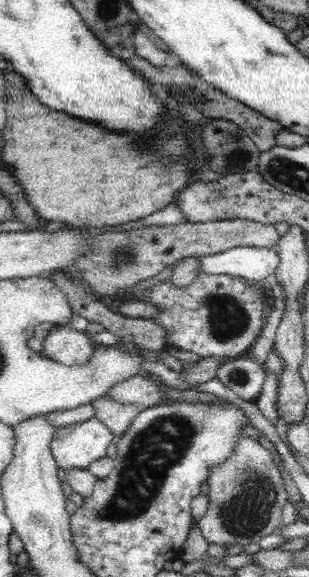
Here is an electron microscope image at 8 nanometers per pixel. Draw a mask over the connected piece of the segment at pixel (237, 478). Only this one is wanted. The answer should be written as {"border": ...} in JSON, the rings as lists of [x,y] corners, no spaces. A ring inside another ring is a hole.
{"border":[[[232,451],[223,462],[212,465],[207,476],[209,506],[199,521],[199,528],[208,544],[222,547],[236,544],[243,548],[252,543],[258,544],[262,537],[277,532],[288,494],[270,451]]]}

